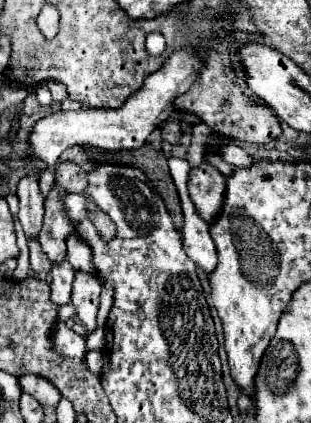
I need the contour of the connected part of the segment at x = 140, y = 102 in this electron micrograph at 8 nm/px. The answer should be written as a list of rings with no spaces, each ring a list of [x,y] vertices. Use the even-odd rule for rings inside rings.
[[[189,50],[175,52],[159,72],[149,76],[149,80],[143,84],[143,88],[137,92],[137,96],[131,96],[121,108],[117,110],[99,110],[99,108],[89,108],[89,110],[77,110],[77,112],[53,112],[45,118],[41,118],[33,130],[27,136],[27,148],[31,148],[31,156],[43,160],[50,167],[50,177],[40,179],[41,192],[46,197],[53,185],[55,178],[55,166],[59,156],[75,146],[97,146],[105,150],[123,150],[123,148],[141,148],[141,144],[147,140],[147,136],[161,124],[165,122],[173,106],[171,102],[189,90],[193,80],[197,78],[197,70],[201,66],[201,60],[193,56]]]

